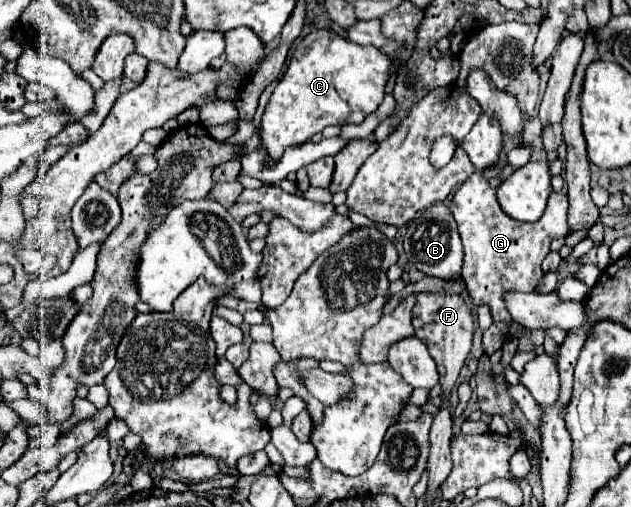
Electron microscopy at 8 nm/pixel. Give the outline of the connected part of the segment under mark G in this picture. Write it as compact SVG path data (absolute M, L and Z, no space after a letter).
M473 173L453 195L451 213L463 241L463 267L461 279L467 283L469 297L475 305L487 303L491 305L493 321L511 323L511 335L529 337L529 329L517 325L507 317L507 309L503 305L505 291L529 291L533 293L535 285L541 281L541 261L549 253L549 245L557 237L565 237L567 233L567 197L563 193L553 193L547 205L547 213L537 223L519 223L503 213L497 203L495 187L481 173Z

